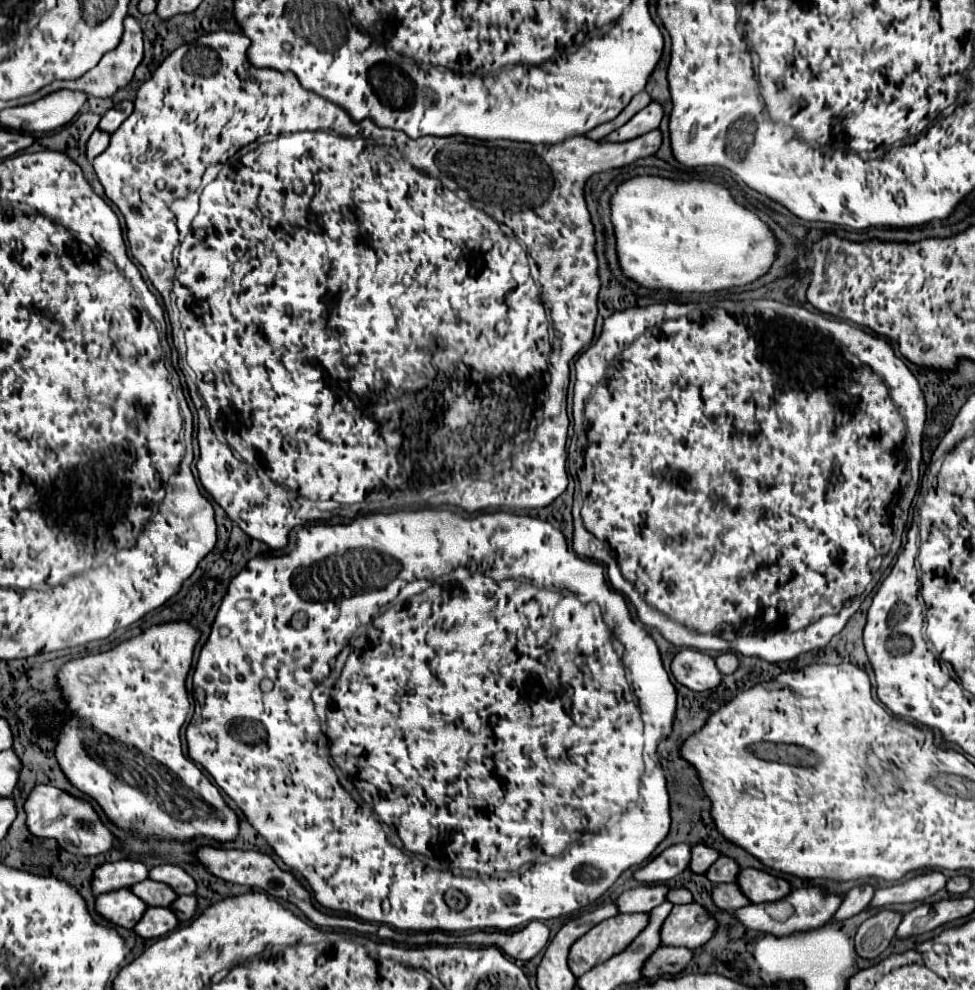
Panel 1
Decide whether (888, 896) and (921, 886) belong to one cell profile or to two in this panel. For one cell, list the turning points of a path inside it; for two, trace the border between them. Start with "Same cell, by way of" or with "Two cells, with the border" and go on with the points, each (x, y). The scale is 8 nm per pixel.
Same cell, by way of (905, 896)

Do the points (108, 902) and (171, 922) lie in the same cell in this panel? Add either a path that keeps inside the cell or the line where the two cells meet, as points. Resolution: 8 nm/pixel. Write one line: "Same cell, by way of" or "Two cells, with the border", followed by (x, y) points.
Two cells, with the border (133, 930), (133, 927), (135, 927), (135, 925), (141, 920), (143, 913), (145, 913), (145, 911), (148, 908)

